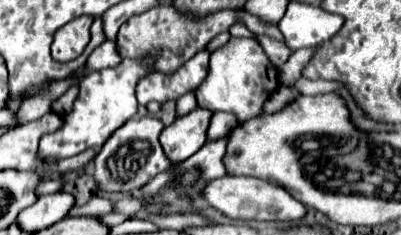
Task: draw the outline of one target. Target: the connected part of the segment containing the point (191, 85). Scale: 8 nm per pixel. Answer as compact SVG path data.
M208 51L196 53L190 61L186 61L174 75L164 73L150 73L148 77L142 77L136 85L136 97L140 105L148 105L150 101L166 103L170 99L178 99L188 89L196 89L206 75L208 75Z

